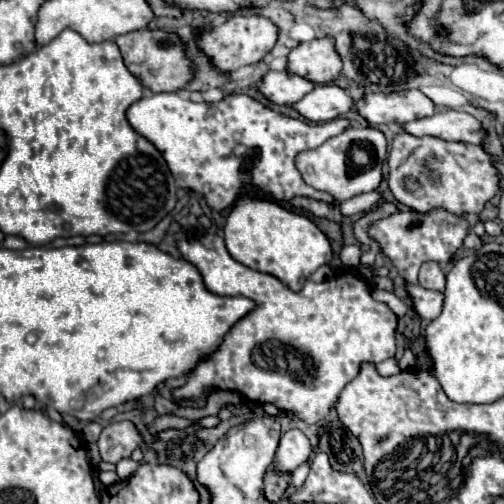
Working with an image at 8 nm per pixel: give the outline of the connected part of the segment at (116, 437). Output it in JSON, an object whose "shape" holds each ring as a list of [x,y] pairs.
{"shape":[[[122,420],[122,422],[110,422],[104,426],[98,448],[104,462],[118,462],[122,458],[130,458],[130,454],[142,446],[142,436],[134,422]]]}

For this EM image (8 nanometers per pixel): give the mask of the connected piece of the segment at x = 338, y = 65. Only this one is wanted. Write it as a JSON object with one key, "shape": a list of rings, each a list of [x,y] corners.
{"shape":[[[332,36],[296,46],[288,56],[288,72],[308,78],[314,84],[328,84],[336,80],[342,72],[342,60],[332,44]]]}

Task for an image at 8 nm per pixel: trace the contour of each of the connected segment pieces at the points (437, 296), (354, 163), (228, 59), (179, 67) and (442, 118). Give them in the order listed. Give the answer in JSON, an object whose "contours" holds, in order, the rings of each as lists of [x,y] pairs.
{"contours":[[[[408,286],[408,294],[414,302],[414,310],[418,312],[418,316],[422,316],[424,320],[434,320],[436,316],[440,316],[440,308],[444,306],[444,294],[436,292],[436,290],[426,290],[422,286]]],[[[374,126],[348,128],[342,134],[328,138],[322,146],[306,150],[296,158],[296,166],[304,182],[316,190],[330,192],[336,202],[344,202],[358,194],[376,190],[382,182],[384,162],[386,162],[386,136]]],[[[232,16],[222,26],[216,26],[212,32],[206,32],[200,40],[200,48],[214,60],[218,70],[232,74],[244,64],[254,64],[262,60],[278,40],[278,26],[264,16]]],[[[146,28],[138,32],[130,32],[116,38],[116,44],[124,56],[124,62],[130,72],[142,78],[144,86],[152,92],[180,92],[192,82],[192,60],[186,54],[186,46],[182,44],[176,32],[164,32],[160,28]]],[[[440,110],[430,118],[400,124],[400,128],[414,136],[438,136],[450,142],[482,144],[486,138],[480,120],[462,110]]]]}

